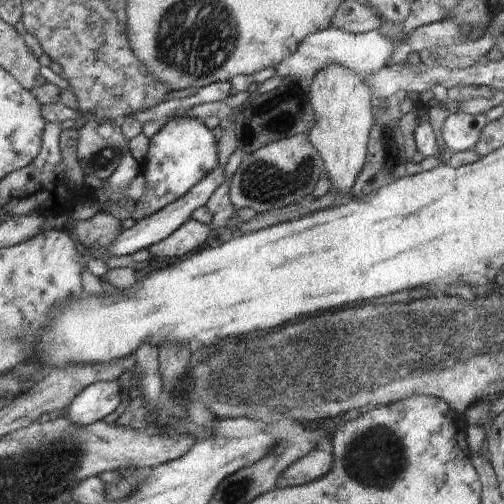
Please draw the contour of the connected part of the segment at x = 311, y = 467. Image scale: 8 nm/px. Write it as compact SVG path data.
M315 447L298 462L288 466L282 472L282 476L278 476L277 484L282 487L310 484L314 480L320 480L322 476L326 476L326 472L332 470L332 462L334 462L333 452L326 452Z

